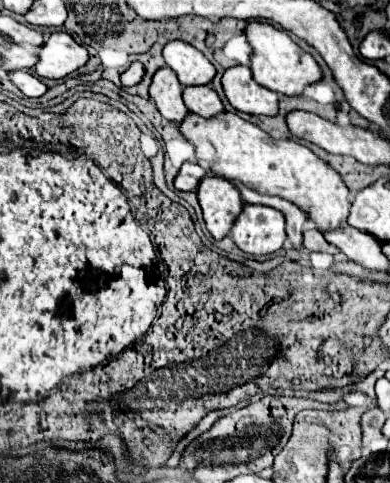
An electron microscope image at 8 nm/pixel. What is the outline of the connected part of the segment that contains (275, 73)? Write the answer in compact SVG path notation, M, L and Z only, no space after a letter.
M255 20L255 22L247 22L243 34L245 34L249 46L253 48L251 72L253 72L253 80L257 84L261 84L269 90L287 94L287 96L295 96L295 94L301 94L307 84L321 80L321 68L315 62L315 58L309 52L305 52L301 46L297 46L285 30L277 30L275 26L267 24L267 22Z

